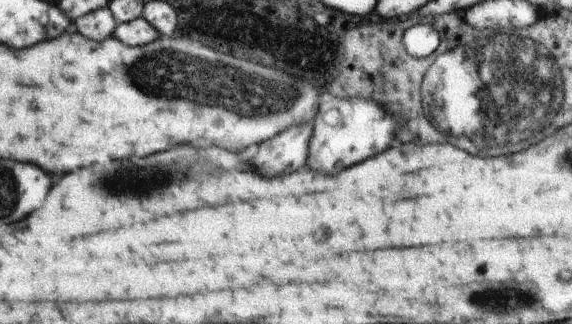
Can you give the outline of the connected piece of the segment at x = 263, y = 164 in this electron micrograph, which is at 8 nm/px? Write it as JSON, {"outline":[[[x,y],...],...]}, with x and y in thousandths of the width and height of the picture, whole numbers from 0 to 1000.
{"outline":[[[530,380],[490,407],[449,457],[435,512],[456,543],[491,543],[533,512],[540,469],[545,383]]]}

